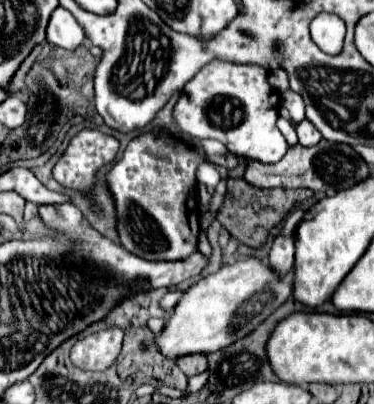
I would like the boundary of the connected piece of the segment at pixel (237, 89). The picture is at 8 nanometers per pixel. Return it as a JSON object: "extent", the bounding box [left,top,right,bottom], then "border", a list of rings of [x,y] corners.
{"extent":[173,61,289,163],"border":[[[209,61],[181,91],[173,109],[179,129],[193,139],[217,139],[237,157],[259,163],[277,163],[289,149],[285,137],[277,129],[279,95],[267,81],[269,71],[255,63]]]}

